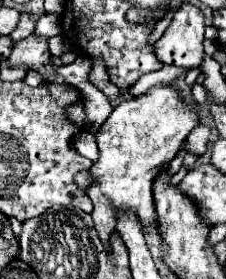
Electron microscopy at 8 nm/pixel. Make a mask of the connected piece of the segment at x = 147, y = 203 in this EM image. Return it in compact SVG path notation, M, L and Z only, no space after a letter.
M173 84L155 86L147 94L133 98L133 100L125 100L113 108L111 116L95 132L99 158L89 168L89 178L93 180L93 184L87 186L87 196L93 200L91 216L95 222L95 230L99 232L99 238L101 238L101 242L105 242L105 246L109 246L109 238L113 234L117 234L119 212L135 212L139 222L141 222L143 232L157 228L157 210L155 210L155 202L153 202L153 178L157 176L157 172L163 166L167 166L175 158L183 140L189 136L189 132L197 124L199 124L199 116L197 116L195 106L187 104L181 98L177 86L173 86Z

